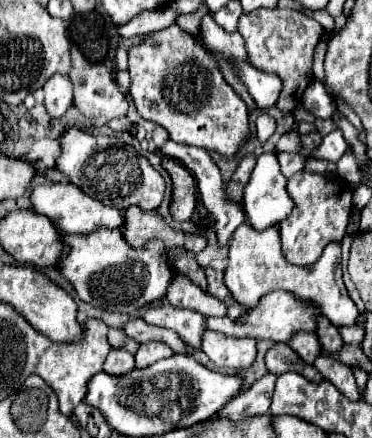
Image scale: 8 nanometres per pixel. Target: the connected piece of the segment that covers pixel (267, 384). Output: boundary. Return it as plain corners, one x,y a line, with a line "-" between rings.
271,372
265,374
251,388
243,390
233,400
229,400
221,414
231,420
241,420
245,416
255,416
255,414
267,414
275,390
275,380
277,380
275,374

